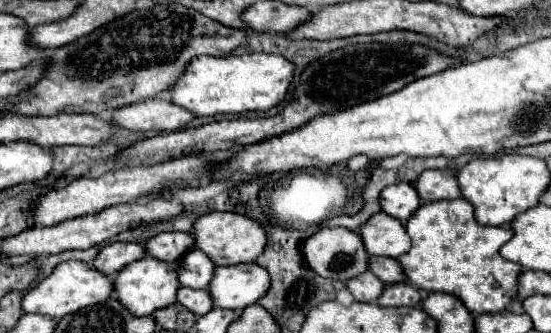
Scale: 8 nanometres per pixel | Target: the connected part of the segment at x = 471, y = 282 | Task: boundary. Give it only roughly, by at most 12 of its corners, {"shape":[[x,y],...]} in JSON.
{"shape":[[463,200],[421,204],[399,256],[409,284],[473,314],[509,310],[511,228]]}

